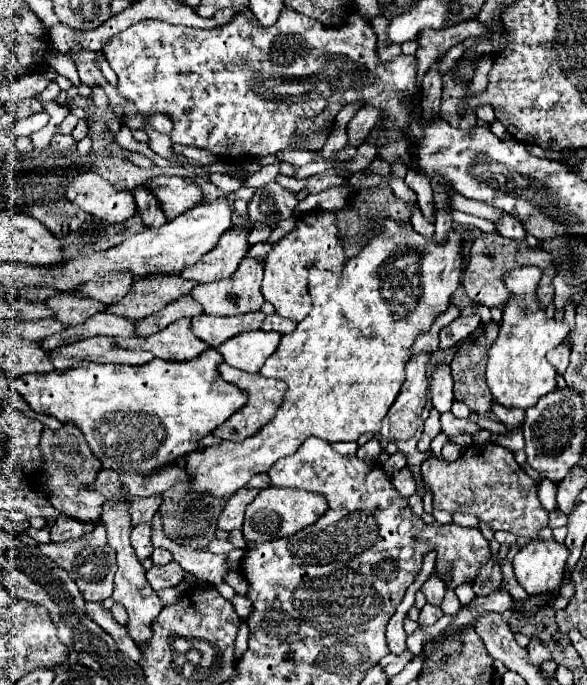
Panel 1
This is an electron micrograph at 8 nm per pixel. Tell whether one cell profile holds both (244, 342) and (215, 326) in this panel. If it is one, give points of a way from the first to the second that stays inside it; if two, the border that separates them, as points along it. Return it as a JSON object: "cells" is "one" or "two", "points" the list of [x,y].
{"cells":"two","points":[[218,348],[227,339],[231,339],[232,336],[244,333],[245,331],[261,329]]}

